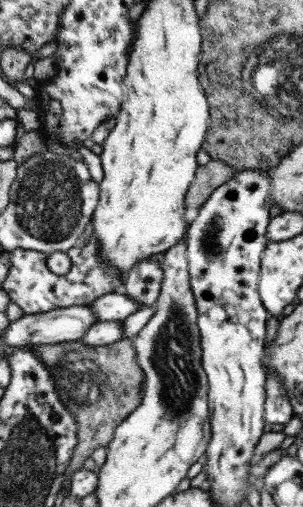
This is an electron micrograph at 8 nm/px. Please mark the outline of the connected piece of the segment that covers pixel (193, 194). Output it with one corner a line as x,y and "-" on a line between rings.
217,159
209,160
206,164
196,168
193,180
184,196
187,212
185,218
188,223
197,215
199,207
206,201
212,190
230,179
234,171
232,167

